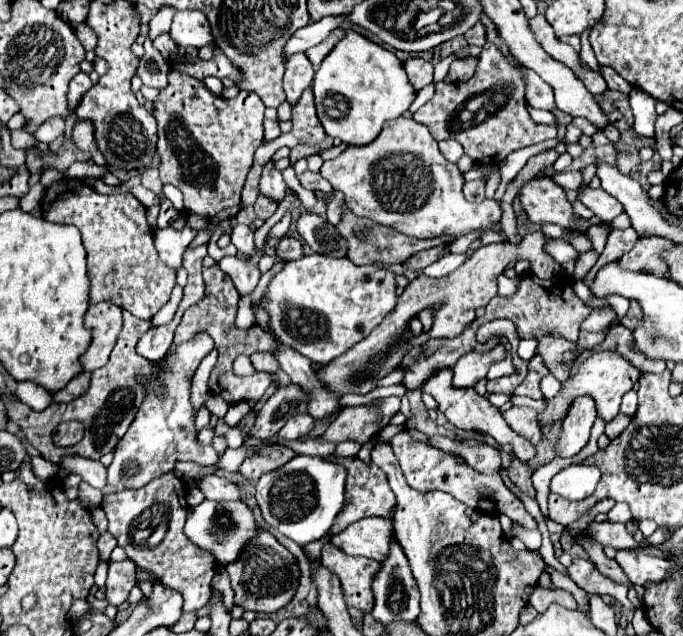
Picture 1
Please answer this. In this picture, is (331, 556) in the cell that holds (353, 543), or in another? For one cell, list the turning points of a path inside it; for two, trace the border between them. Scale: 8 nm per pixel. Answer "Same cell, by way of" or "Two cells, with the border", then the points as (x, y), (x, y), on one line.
Two cells, with the border (331, 542), (333, 542), (334, 546), (340, 547), (347, 555), (368, 557), (369, 559), (374, 559), (375, 561), (381, 562)

